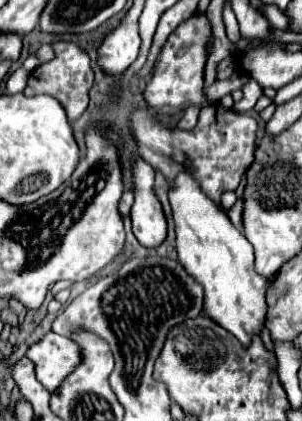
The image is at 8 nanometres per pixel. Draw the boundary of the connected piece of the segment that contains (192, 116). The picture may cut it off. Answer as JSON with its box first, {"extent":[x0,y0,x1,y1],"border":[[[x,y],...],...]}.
{"extent":[177,107,197,131],"border":[[[189,107],[185,111],[185,117],[179,121],[177,128],[185,131],[192,130],[197,124],[197,109],[195,107]]]}

